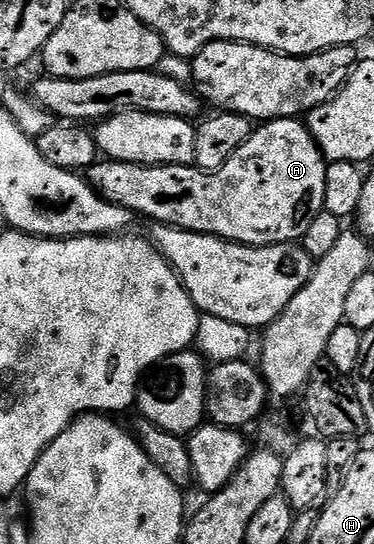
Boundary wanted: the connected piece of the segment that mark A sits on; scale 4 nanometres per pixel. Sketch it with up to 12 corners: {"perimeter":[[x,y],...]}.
{"perimeter":[[301,119],[214,172],[102,158],[84,176],[150,222],[299,239],[326,165]]}

